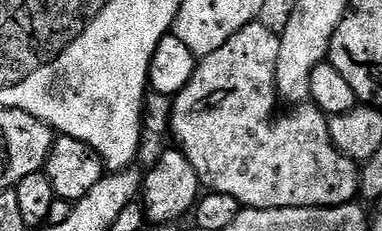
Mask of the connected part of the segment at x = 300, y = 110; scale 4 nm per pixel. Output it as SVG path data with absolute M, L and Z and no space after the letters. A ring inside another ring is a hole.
M252 19L239 26L235 31L228 34L228 37L218 46L199 58L197 67L192 72L192 77L184 85L179 93L175 94L171 102L170 112L170 137L176 141L175 144L186 155L190 167L200 177L205 186L210 187L211 192L230 195L236 201L237 206L250 209L281 209L282 207L322 207L323 205L346 205L357 200L361 192L360 175L361 170L357 162L349 157L347 153L341 153L328 136L328 127L325 114L321 113L311 103L300 103L293 106L288 113L282 114L279 118L272 117L272 99L274 100L273 84L273 50L274 33L271 33L260 19Z

